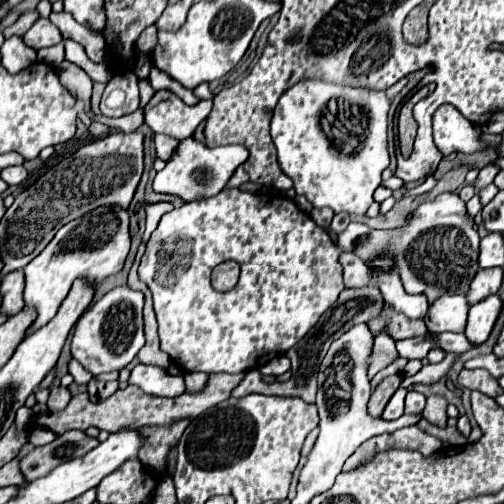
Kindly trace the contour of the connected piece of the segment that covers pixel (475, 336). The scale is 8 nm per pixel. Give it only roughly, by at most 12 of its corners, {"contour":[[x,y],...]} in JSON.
{"contour":[[486,297],[468,311],[464,329],[472,345],[488,339],[502,301]]}

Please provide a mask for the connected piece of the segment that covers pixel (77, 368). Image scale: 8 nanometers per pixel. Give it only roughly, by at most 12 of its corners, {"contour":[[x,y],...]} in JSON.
{"contour":[[76,359],[68,361],[68,373],[78,385],[92,379]]}

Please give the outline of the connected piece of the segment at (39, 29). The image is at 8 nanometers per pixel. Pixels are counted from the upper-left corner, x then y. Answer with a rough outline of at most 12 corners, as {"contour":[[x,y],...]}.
{"contour":[[40,17],[22,37],[32,49],[62,41],[49,18]]}

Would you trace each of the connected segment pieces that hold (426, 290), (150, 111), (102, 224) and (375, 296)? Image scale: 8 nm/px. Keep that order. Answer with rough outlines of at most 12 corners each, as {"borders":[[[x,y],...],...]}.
{"borders":[[[456,193],[400,229],[350,223],[340,249],[394,257],[404,289],[430,303],[478,273],[472,217]],[[158,91],[144,107],[154,133],[192,137],[210,113],[206,101],[194,109],[176,95]],[[94,209],[64,225],[24,267],[24,299],[56,315],[72,283],[102,283],[130,251],[128,211]],[[378,287],[344,289],[292,347],[292,377],[264,383],[248,371],[232,391],[314,403],[328,347],[382,309]]]}

